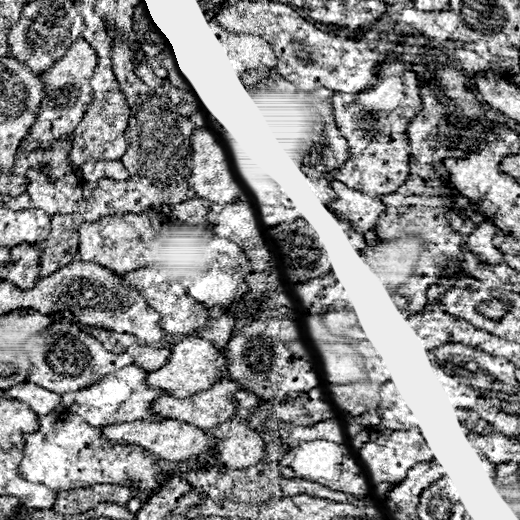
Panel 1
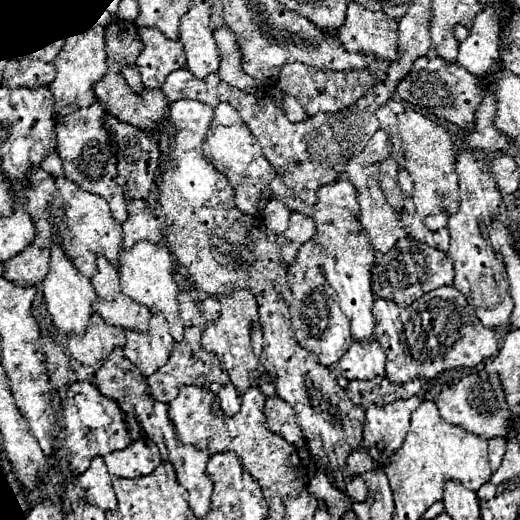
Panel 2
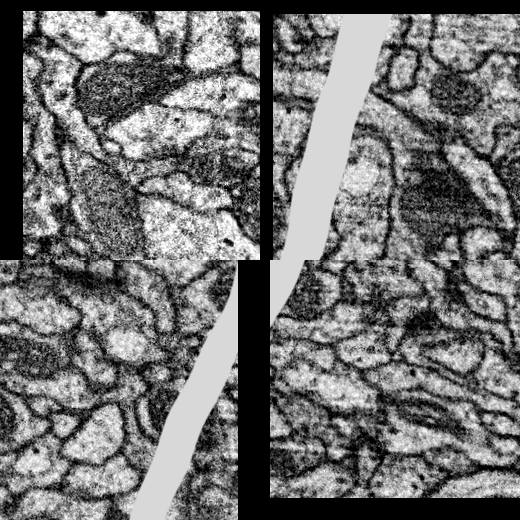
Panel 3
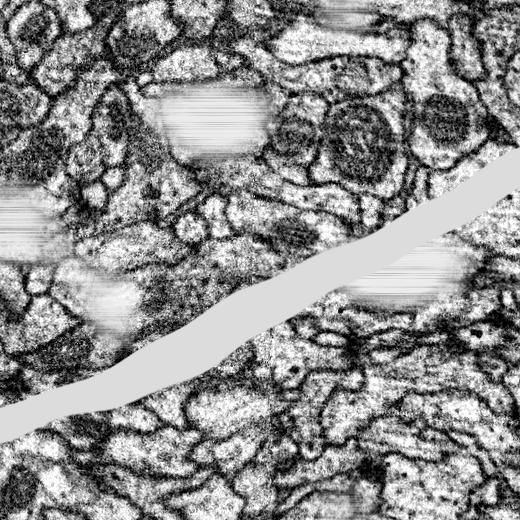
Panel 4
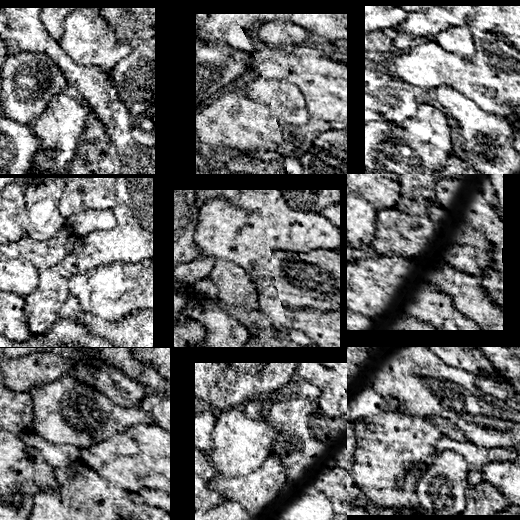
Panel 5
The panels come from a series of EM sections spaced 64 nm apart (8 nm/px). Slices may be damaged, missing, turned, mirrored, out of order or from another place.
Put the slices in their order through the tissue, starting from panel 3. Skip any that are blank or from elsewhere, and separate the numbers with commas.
3, 1, 5, 2, 4

